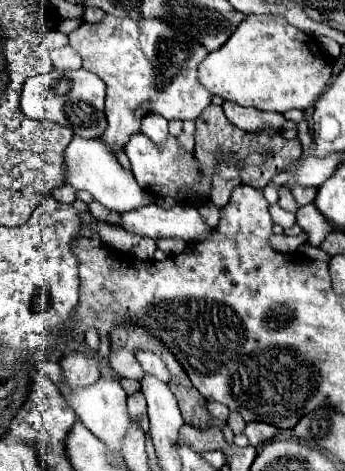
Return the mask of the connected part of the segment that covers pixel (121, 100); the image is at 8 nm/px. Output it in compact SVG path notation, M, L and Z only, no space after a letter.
M105 16L99 24L81 22L69 34L69 44L75 52L83 58L83 68L97 74L107 84L107 100L105 100L105 114L107 114L107 130L101 136L109 148L123 148L125 140L133 132L139 132L141 118L149 112L159 112L167 120L195 120L205 106L211 104L211 94L201 88L197 80L197 66L207 56L207 50L199 42L187 40L185 34L173 32L169 24L159 20L131 20L131 18L117 18Z

